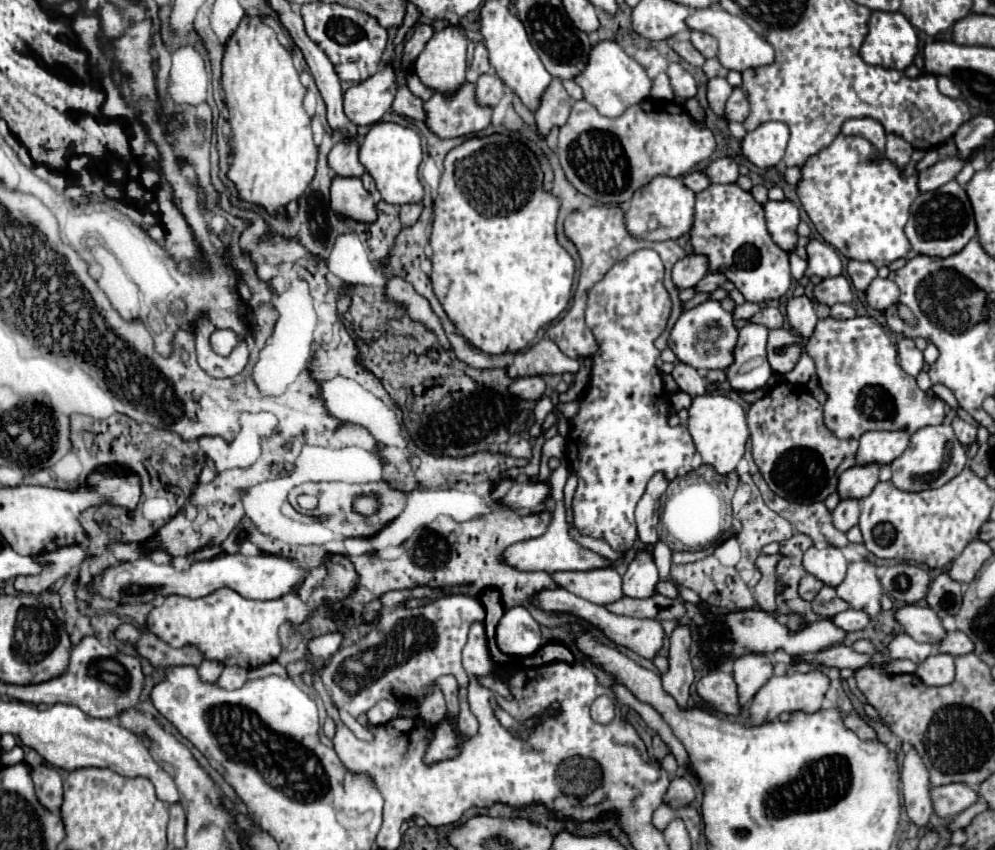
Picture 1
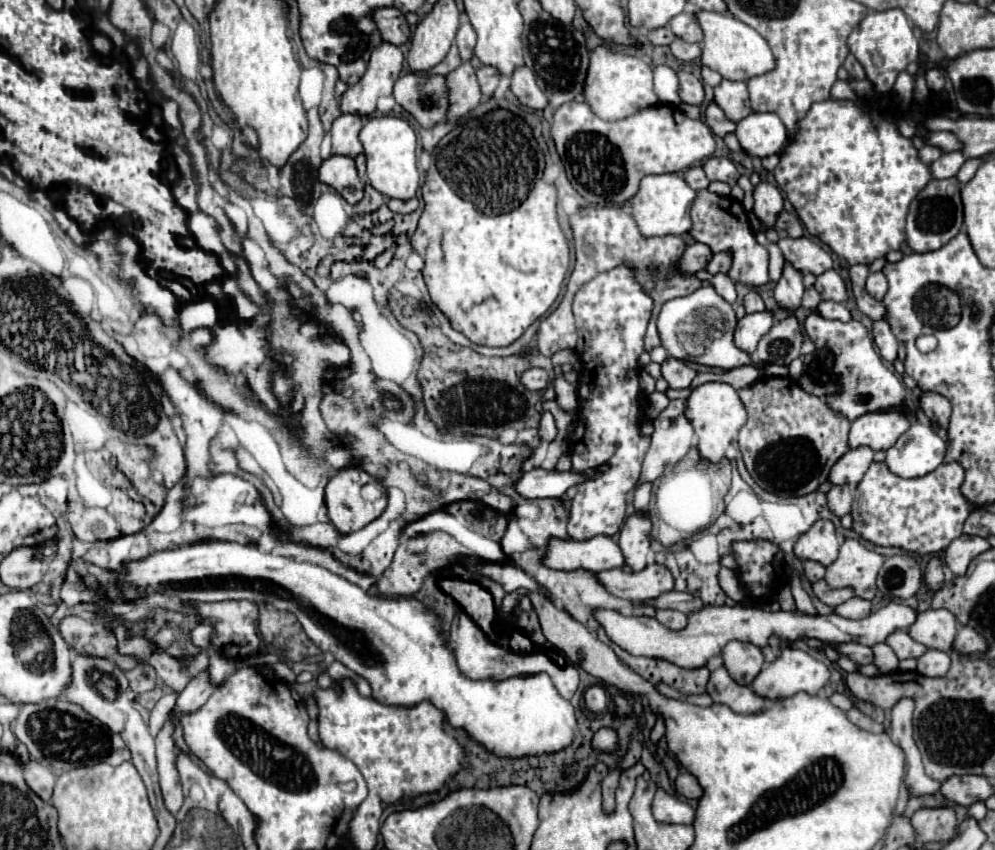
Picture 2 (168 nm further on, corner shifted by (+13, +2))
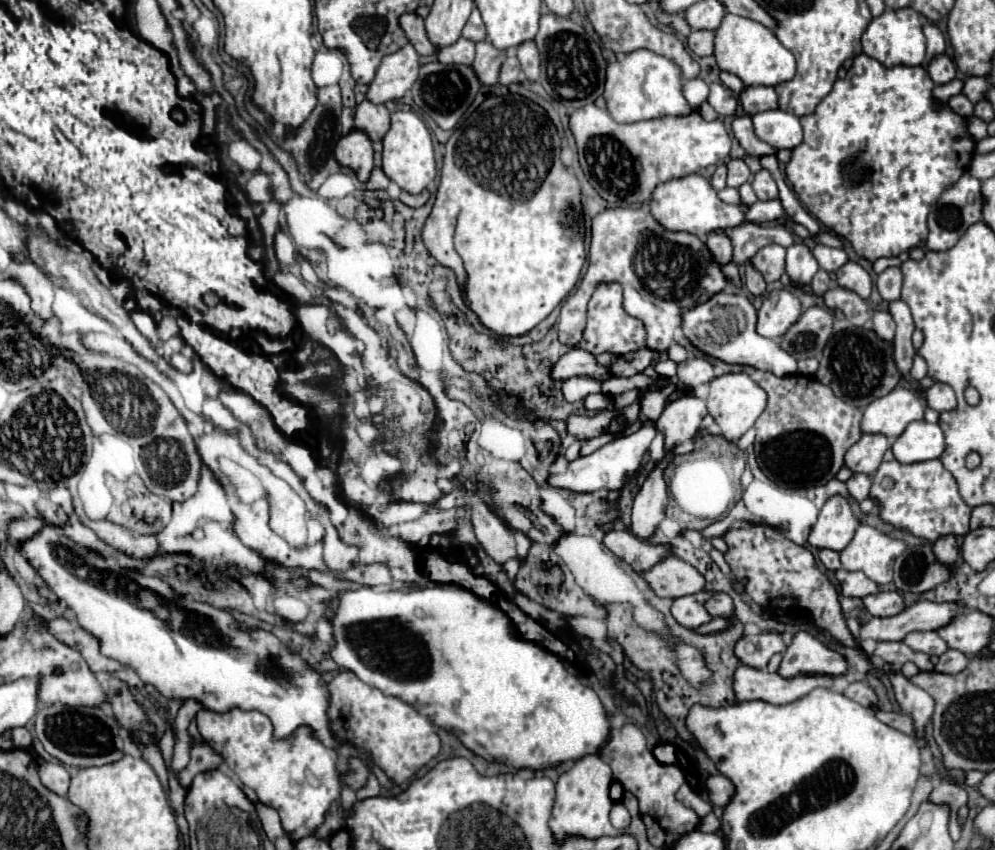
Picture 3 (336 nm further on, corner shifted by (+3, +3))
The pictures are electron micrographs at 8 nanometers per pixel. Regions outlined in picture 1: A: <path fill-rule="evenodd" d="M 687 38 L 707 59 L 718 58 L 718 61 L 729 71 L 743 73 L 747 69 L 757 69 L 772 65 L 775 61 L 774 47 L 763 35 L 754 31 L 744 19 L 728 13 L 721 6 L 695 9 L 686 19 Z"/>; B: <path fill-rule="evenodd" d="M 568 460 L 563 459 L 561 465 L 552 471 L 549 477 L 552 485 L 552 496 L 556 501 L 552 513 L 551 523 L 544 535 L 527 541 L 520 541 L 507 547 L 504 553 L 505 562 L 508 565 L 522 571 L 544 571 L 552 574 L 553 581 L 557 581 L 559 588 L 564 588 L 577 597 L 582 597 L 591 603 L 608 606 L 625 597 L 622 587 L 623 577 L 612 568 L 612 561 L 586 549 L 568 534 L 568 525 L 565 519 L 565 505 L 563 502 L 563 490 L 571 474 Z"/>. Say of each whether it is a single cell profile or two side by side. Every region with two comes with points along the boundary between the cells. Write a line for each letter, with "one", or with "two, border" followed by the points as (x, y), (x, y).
A: two, border (688, 31), (695, 29), (710, 34), (718, 46), (717, 57)
B: two, border (611, 568), (594, 568), (591, 571), (556, 571), (552, 574)

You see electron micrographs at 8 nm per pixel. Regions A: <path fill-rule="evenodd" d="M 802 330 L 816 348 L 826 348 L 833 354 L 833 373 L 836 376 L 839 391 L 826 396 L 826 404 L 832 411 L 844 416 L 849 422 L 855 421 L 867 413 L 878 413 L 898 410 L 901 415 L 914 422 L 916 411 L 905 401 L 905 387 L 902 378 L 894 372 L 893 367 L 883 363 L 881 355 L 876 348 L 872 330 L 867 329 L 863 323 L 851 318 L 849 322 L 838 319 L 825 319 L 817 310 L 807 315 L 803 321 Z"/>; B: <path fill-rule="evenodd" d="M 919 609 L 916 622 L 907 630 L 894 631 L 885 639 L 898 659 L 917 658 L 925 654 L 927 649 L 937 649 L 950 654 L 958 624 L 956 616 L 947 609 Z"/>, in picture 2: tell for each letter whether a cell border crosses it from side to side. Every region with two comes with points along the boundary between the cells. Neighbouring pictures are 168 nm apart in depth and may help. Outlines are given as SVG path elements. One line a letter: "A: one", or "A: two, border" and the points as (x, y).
A: one
B: two, border (907, 630), (907, 633), (912, 638), (928, 648)

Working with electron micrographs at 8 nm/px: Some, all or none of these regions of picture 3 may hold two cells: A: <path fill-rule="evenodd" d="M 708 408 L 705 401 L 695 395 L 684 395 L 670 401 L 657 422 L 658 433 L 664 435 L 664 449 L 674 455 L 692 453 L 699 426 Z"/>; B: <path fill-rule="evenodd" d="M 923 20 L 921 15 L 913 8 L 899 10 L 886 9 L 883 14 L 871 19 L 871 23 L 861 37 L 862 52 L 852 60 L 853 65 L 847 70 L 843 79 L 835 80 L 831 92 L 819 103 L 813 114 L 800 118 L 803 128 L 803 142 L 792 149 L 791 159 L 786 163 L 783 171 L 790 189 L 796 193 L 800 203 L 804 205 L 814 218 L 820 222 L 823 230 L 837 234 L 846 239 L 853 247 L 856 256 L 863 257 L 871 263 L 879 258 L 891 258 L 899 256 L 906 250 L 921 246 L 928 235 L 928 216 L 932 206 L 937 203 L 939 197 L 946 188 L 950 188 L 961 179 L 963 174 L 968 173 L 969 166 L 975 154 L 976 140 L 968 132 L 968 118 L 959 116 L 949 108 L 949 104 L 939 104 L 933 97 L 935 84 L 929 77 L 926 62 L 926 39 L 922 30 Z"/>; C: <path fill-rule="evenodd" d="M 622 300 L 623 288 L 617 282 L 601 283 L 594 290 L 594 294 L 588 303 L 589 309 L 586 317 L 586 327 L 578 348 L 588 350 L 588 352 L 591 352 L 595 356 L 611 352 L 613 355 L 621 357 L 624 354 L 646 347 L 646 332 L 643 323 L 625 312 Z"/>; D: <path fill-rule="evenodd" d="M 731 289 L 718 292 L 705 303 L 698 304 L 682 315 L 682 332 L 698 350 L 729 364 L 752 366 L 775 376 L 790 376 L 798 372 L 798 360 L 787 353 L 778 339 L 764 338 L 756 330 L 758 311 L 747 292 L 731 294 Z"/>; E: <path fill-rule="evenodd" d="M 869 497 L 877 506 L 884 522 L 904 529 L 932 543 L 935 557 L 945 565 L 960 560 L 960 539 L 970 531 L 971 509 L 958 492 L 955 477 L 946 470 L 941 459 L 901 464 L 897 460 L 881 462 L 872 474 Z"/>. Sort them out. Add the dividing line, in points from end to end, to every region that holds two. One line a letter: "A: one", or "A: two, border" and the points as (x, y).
A: one
B: two, border (862, 52), (870, 57), (874, 57), (887, 66), (924, 64)
C: one
D: one
E: two, border (960, 538), (952, 533), (947, 533), (931, 542)

